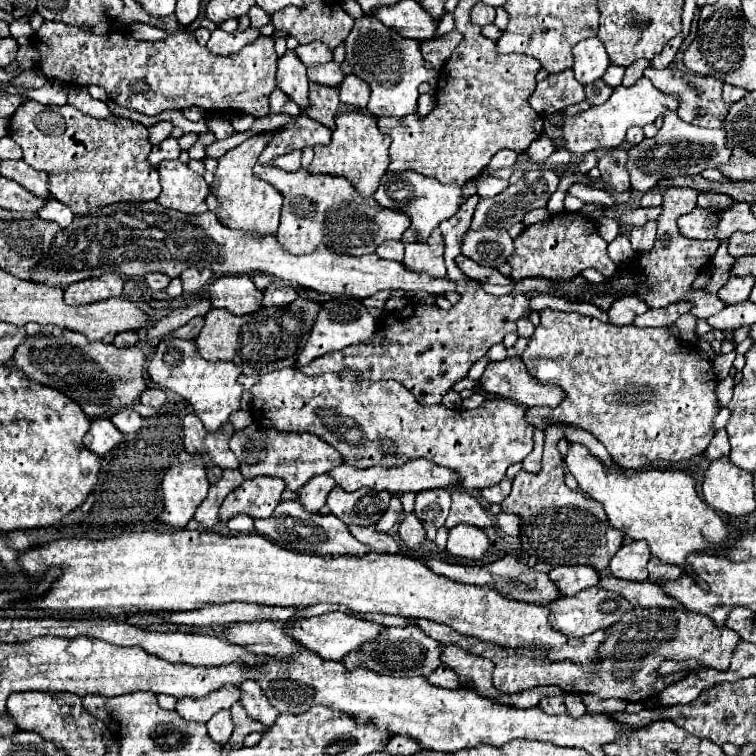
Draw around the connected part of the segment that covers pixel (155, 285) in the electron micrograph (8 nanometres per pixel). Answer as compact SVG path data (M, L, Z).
M148 273L144 279L146 279L148 287L150 287L150 289L156 289L156 291L166 289L166 285L170 283L170 277L164 275L164 273Z

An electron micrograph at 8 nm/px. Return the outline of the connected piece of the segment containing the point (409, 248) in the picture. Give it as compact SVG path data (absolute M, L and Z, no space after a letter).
M440 229L428 237L426 243L406 243L406 257L404 257L404 267L410 271L424 271L432 277L444 277L446 275L446 265L444 265L444 243L440 237Z

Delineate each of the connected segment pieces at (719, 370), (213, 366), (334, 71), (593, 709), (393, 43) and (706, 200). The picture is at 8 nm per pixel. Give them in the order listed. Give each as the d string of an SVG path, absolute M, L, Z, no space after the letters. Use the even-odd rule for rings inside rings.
M735 350L728 354L719 354L712 362L713 370L718 379L724 379L729 375L729 371L733 365L733 361L736 358Z
M168 339L166 345L160 345L156 349L156 355L148 363L148 375L158 387L170 389L178 393L180 397L184 397L194 407L196 417L200 417L200 421L204 423L208 431L220 429L228 421L228 417L240 409L240 399L244 391L244 387L238 383L240 369L238 373L232 373L232 363L230 365L226 361L212 363L212 361L202 359L196 353L192 339L190 341ZM228 369L230 369L230 393L220 393L220 387L228 385L228 383L222 383L222 381L228 381Z
M334 61L324 63L324 65L312 65L312 67L306 69L306 73L308 73L310 81L320 83L320 85L328 85L328 87L336 87L344 79L340 65L334 63Z
M582 695L582 703L586 705L588 713L614 713L614 711L624 711L626 701L616 701L616 699L600 699L596 695Z
M362 15L354 21L354 29L344 41L346 45L346 63L352 67L352 73L370 85L370 101L366 109L376 117L406 117L416 113L418 85L438 82L438 72L428 71L418 49L416 39L400 37L396 31L386 27L376 17Z
M704 191L704 193L698 195L698 205L700 207L720 207L720 209L726 209L732 203L734 203L734 199L730 195L722 195L722 193Z

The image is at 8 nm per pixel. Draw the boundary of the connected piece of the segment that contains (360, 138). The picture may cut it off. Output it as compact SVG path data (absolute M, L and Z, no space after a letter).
M340 113L336 115L336 129L332 131L330 145L314 147L314 159L308 171L312 175L344 177L352 183L352 187L358 191L360 197L372 197L390 161L388 147L390 147L390 137L378 131L374 117L364 113Z

